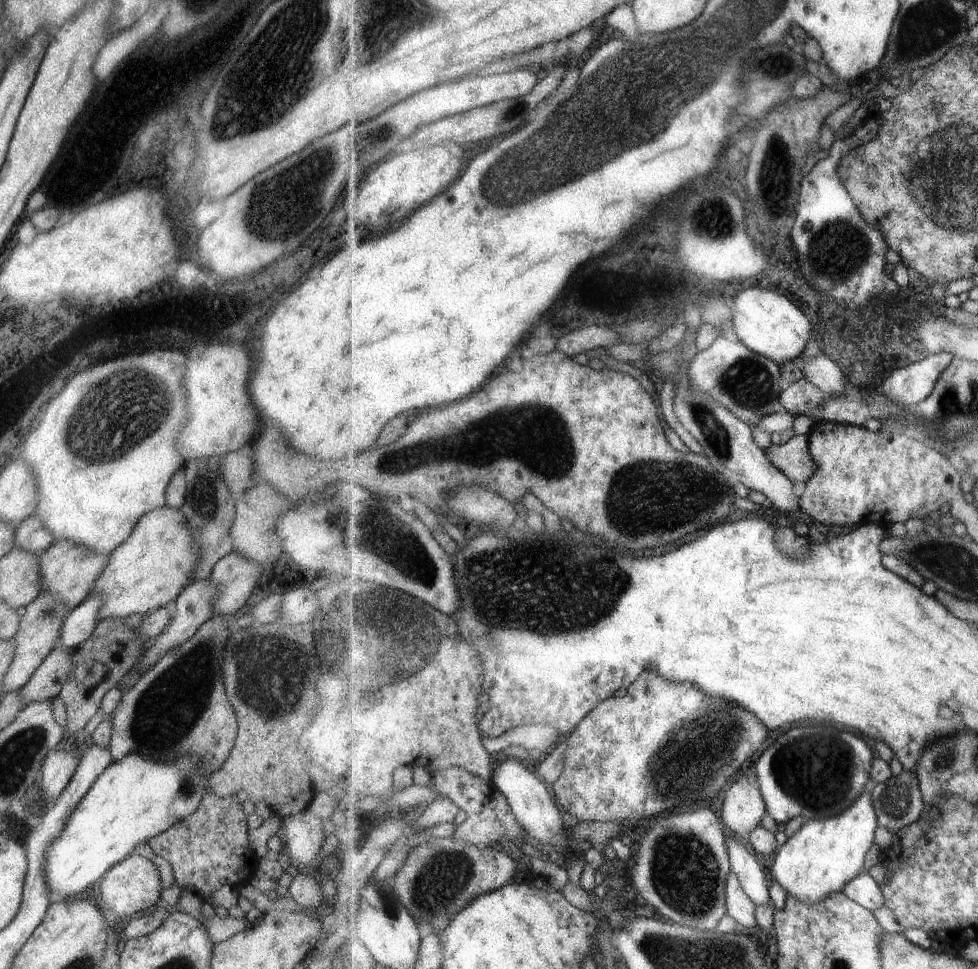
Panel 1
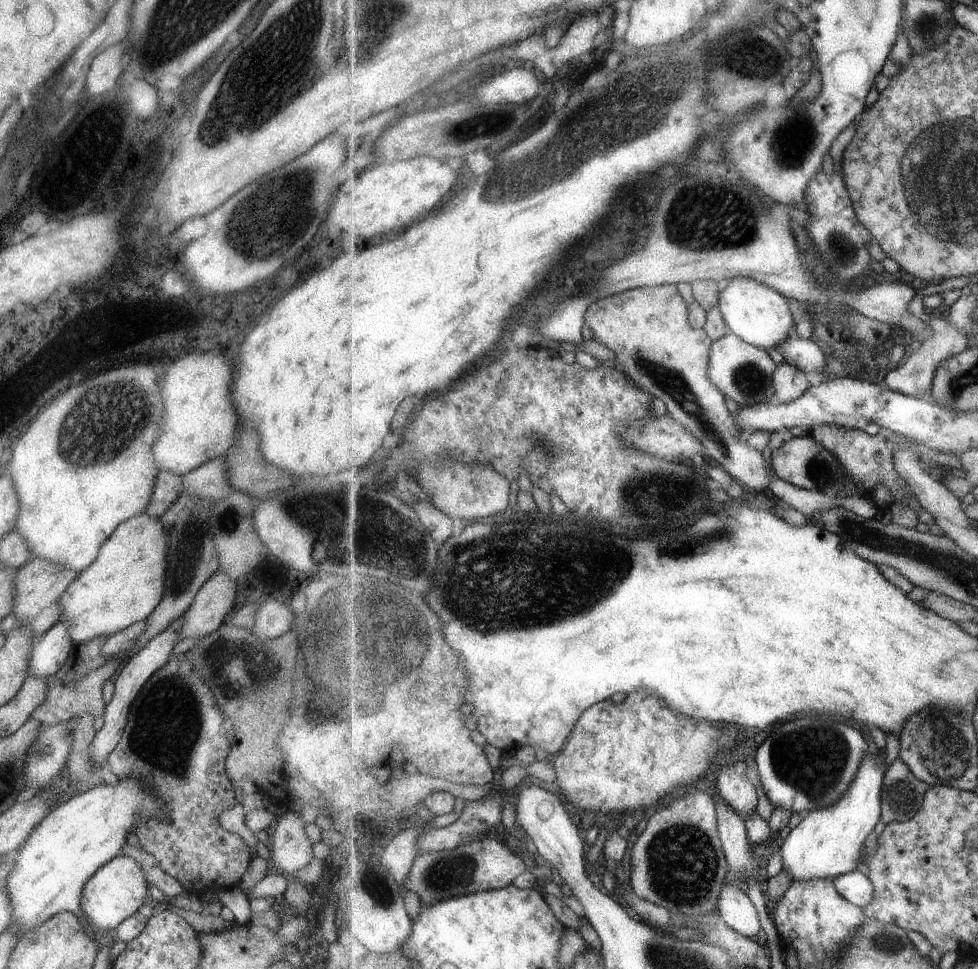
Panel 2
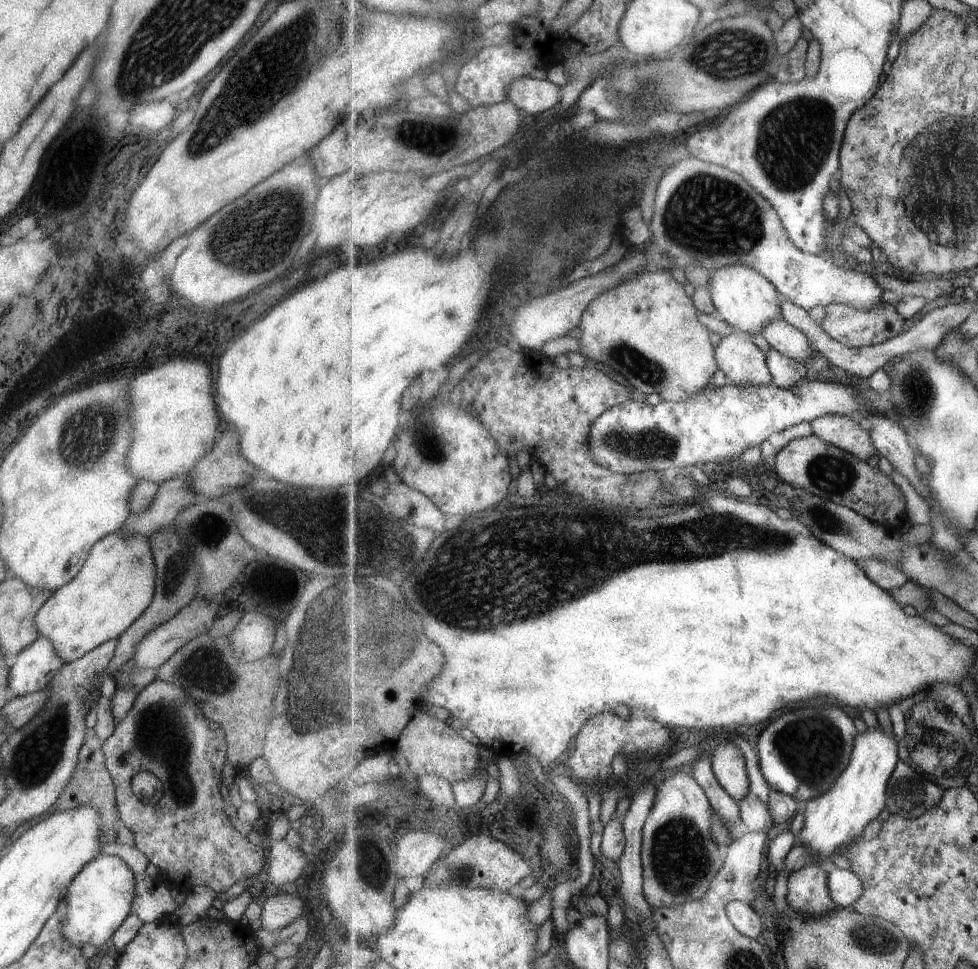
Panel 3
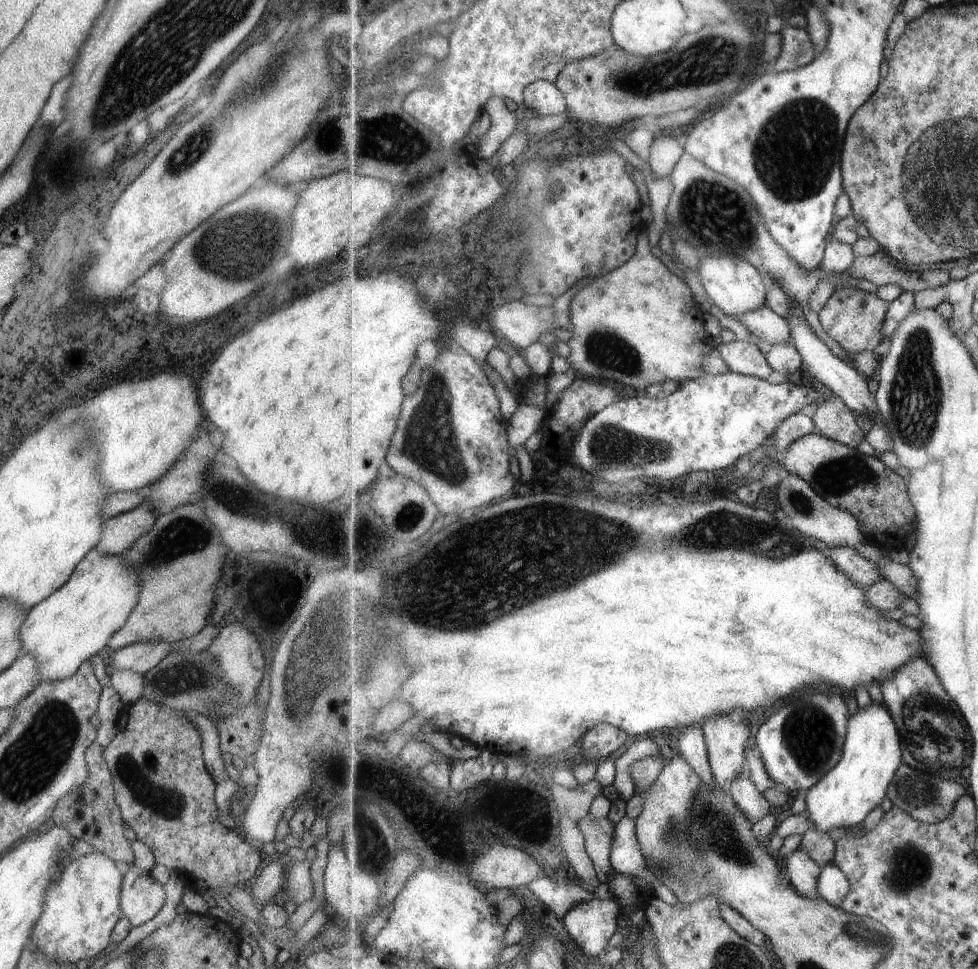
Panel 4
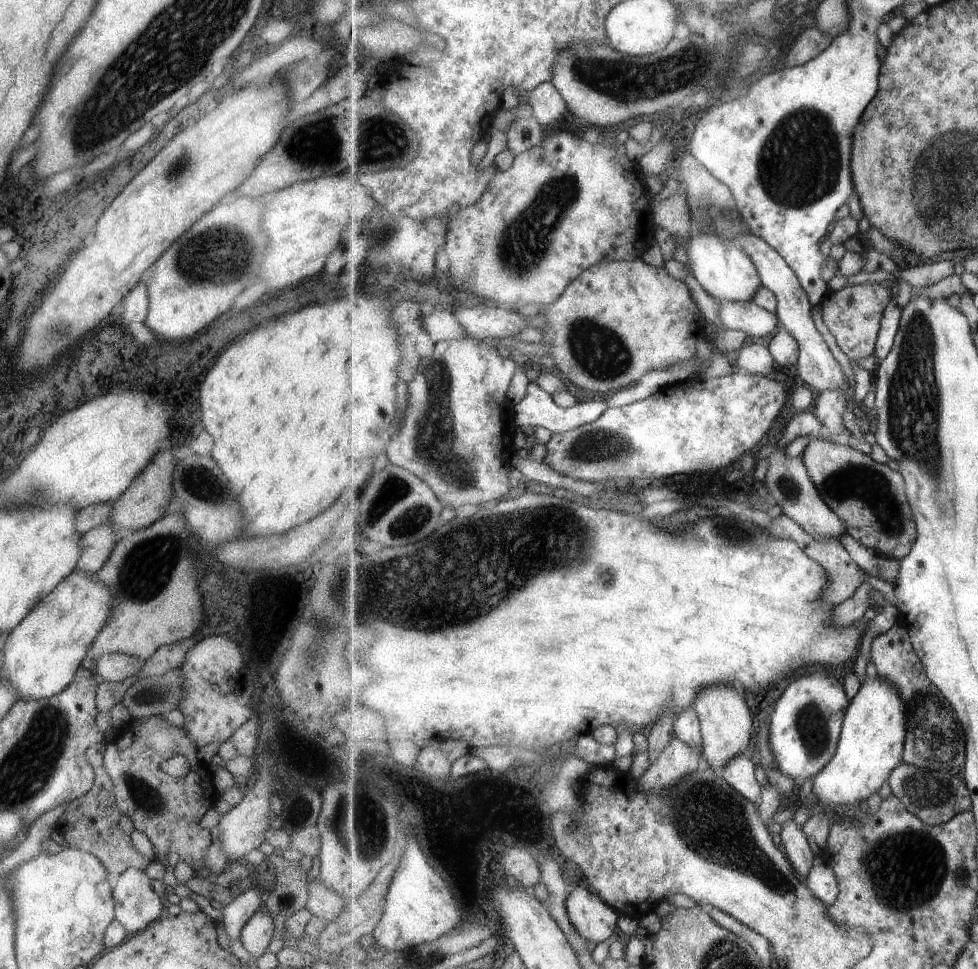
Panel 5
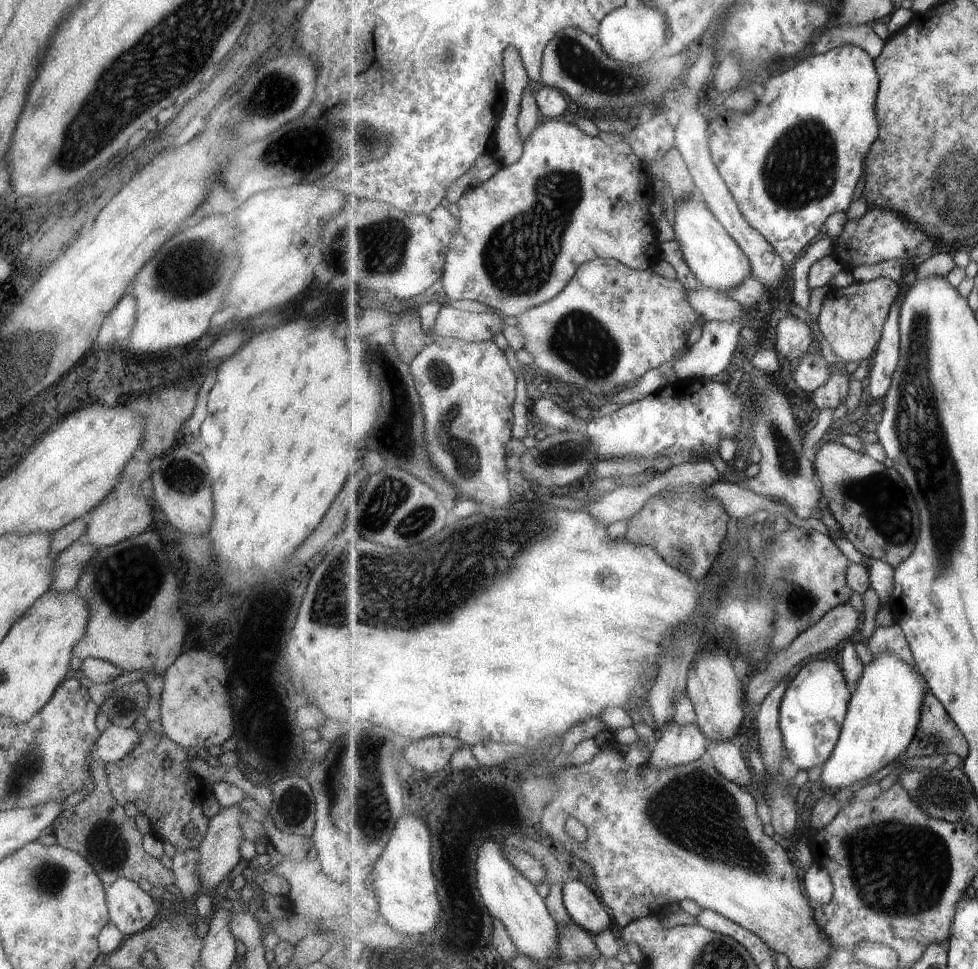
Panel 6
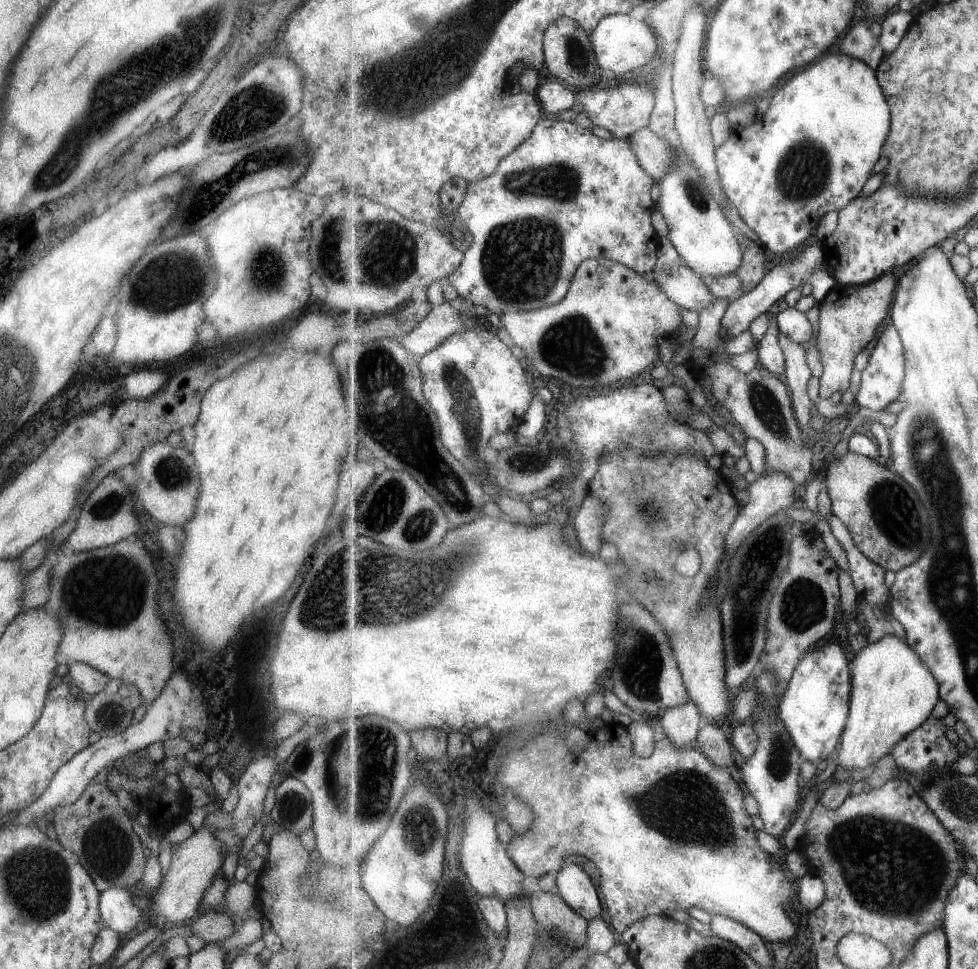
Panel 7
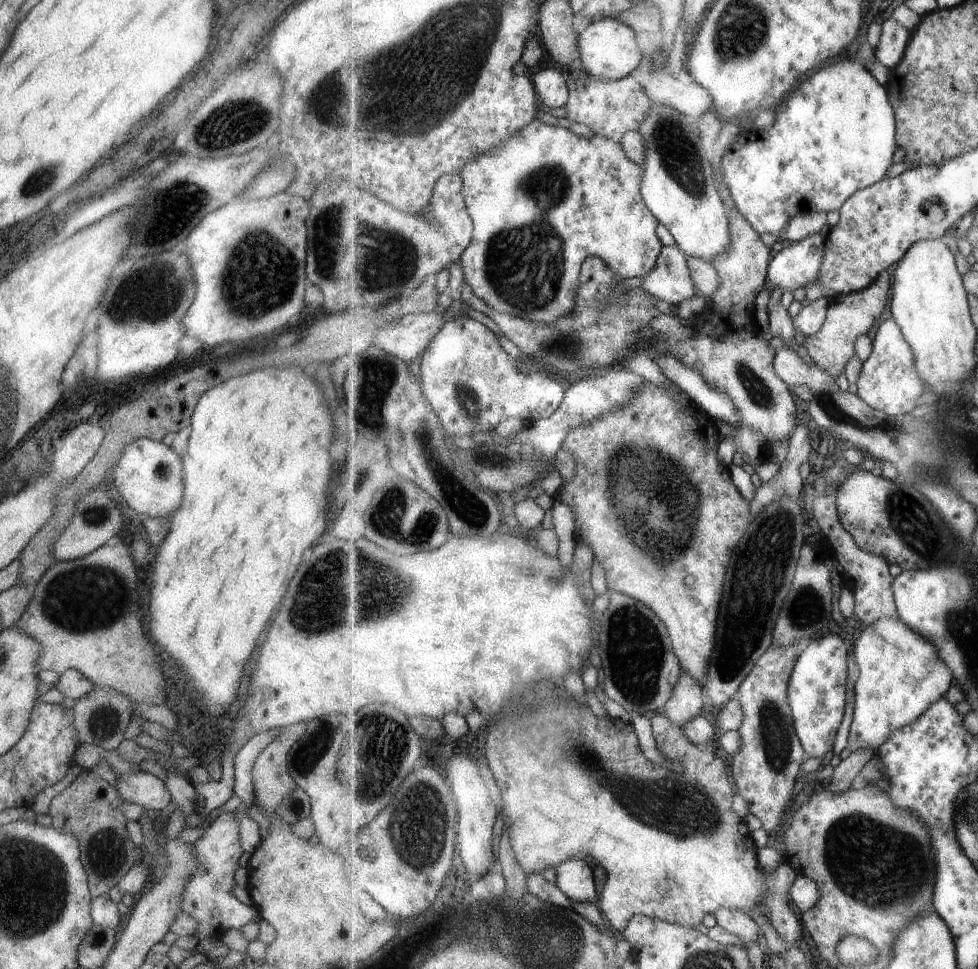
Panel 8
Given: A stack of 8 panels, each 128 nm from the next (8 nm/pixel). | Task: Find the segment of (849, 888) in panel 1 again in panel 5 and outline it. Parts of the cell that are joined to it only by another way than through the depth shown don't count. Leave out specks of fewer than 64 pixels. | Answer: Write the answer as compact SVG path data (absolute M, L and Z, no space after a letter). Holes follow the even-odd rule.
M816 855L814 870L807 876L806 883L815 893L815 896L829 906L834 905L838 901L840 882L837 873L831 865L823 862L821 855Z

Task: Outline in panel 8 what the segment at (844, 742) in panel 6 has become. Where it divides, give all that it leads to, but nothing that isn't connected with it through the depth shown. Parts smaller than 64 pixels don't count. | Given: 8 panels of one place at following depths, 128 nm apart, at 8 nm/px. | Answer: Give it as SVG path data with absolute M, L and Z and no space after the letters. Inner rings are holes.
M883 617L872 625L863 626L855 638L853 656L860 674L855 684L853 726L848 735L847 747L853 751L878 748L908 724L914 723L927 709L954 684L954 676L948 664L942 660L938 648L910 625L897 618Z

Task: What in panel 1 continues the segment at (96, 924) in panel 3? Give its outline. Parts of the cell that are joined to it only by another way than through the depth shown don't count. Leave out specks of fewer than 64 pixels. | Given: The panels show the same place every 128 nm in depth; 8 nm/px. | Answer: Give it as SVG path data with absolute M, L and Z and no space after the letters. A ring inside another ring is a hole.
M132 852L118 864L113 864L90 892L98 900L96 904L101 910L109 909L116 914L117 919L120 919L136 916L147 908L160 904L161 890L161 882L159 882L155 866L151 864L151 861Z

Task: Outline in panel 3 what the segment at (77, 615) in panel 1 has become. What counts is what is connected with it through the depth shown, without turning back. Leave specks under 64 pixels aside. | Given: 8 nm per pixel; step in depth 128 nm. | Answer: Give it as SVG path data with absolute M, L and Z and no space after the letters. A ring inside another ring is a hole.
M40 636L9 660L8 689L12 696L23 696L42 689L63 663L52 642Z

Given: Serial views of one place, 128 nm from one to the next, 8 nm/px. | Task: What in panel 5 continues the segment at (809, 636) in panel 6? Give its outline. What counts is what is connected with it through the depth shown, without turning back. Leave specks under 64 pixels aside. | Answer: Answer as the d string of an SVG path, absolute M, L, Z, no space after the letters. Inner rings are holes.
M863 583L851 598L836 606L834 619L838 629L850 627L853 623L858 623L864 618L863 616L865 616L865 612L869 608L874 608L871 590L873 590L871 584Z

